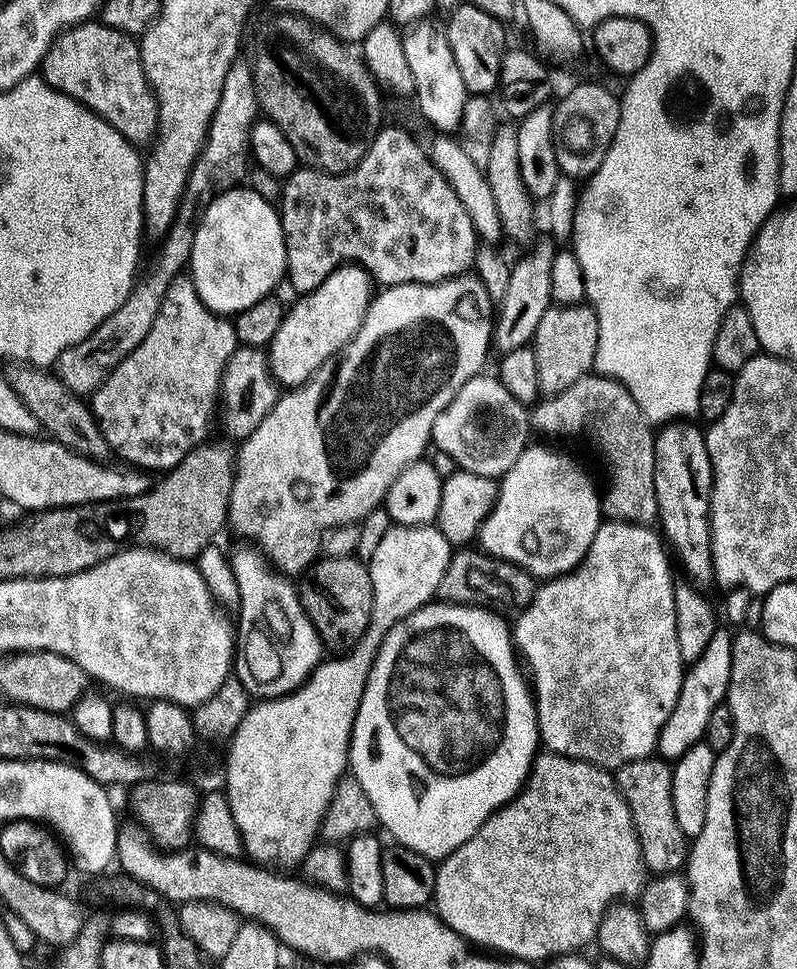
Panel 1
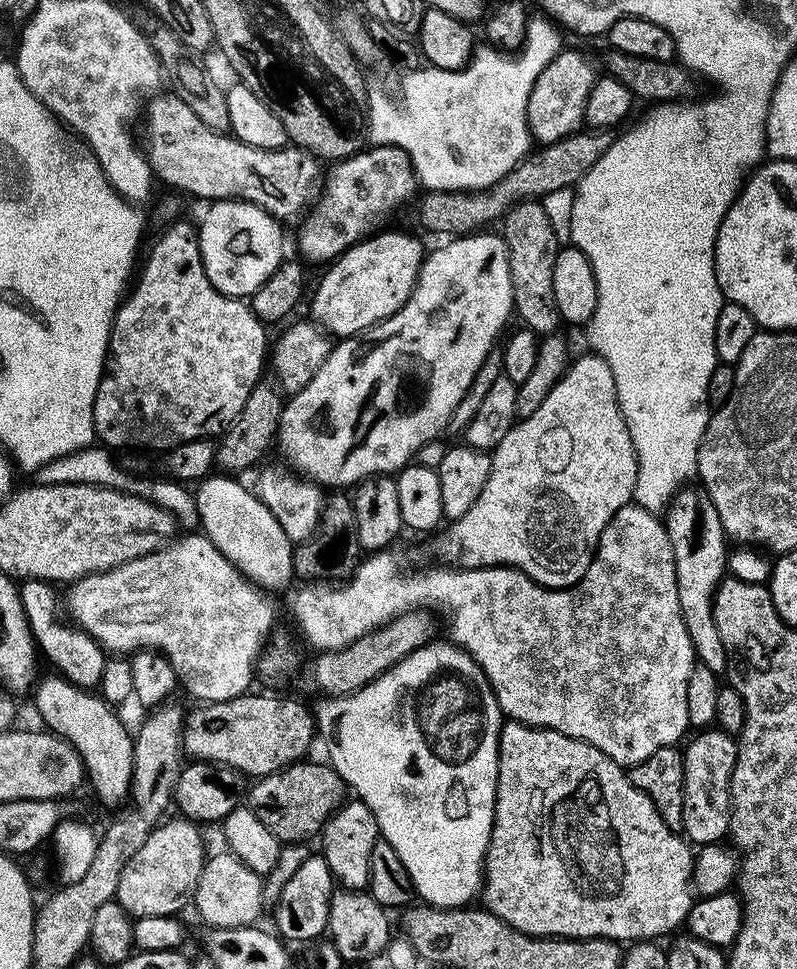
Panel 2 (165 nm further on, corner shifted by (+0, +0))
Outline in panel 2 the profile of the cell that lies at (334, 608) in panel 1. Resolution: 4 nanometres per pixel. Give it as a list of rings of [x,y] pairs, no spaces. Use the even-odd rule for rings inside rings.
[[[332,494],[324,501],[316,531],[292,550],[292,571],[304,582],[340,582],[353,575],[362,559],[358,542],[358,526],[354,522],[351,499],[344,494]]]

